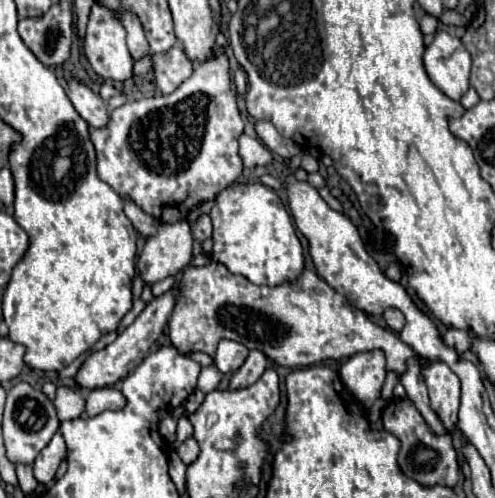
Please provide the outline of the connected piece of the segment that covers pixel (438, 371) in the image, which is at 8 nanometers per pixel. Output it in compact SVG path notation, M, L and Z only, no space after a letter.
M437 360L429 366L429 370L425 370L425 382L429 388L431 410L441 420L443 428L451 434L457 428L459 378L445 362Z

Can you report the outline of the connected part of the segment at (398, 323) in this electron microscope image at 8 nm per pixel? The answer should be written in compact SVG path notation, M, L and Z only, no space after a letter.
M387 308L387 310L383 312L383 318L385 318L385 322L389 324L389 328L395 330L395 332L401 332L403 326L405 326L405 316L403 316L403 312L397 310L397 308Z

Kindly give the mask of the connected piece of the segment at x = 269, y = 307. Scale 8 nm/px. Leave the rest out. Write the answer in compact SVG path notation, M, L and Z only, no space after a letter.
M209 262L205 266L185 268L177 288L181 294L175 304L173 316L169 320L169 336L171 336L173 346L181 352L203 350L209 356L213 356L219 340L227 338L227 340L241 342L247 348L257 348L257 350L265 352L279 366L303 368L303 366L323 364L327 358L339 360L339 358L349 358L357 352L379 348L385 352L387 370L395 370L399 374L401 374L401 370L405 370L407 358L411 358L415 354L413 350L409 350L409 346L405 342L401 342L399 336L395 336L395 332L373 324L365 312L351 306L351 302L345 296L337 294L325 280L321 280L311 270L305 270L301 274L301 278L297 278L293 282L285 282L281 286L257 286L241 276L231 274L223 264Z

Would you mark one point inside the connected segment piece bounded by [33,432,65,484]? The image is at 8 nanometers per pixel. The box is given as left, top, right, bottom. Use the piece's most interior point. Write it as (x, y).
(46, 464)

